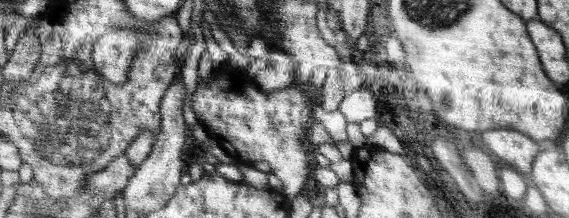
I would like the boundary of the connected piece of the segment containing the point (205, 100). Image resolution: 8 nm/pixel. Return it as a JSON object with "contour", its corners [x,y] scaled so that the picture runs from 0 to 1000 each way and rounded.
{"contour":[[[401,294],[374,317],[374,349],[366,376],[350,362],[350,390],[336,445],[336,500],[348,555],[355,555],[367,610],[369,638],[392,679],[399,711],[424,739],[425,752],[443,757],[448,739],[466,739],[476,766],[480,803],[496,849],[496,890],[504,917],[517,917],[534,867],[540,821],[550,807],[555,743],[550,697],[533,665],[538,651],[536,601],[543,592],[547,509],[559,427],[545,385],[518,381],[508,404],[487,408],[483,422],[462,422],[455,385],[432,330],[402,307]]]}

